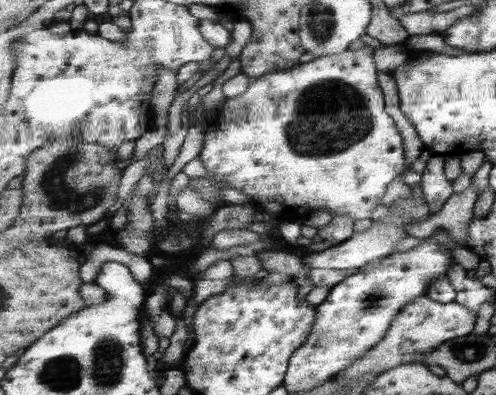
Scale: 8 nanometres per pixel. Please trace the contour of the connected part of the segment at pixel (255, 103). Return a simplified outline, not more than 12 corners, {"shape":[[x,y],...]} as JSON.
{"shape":[[368,47],[250,80],[199,156],[371,220],[407,167]]}

